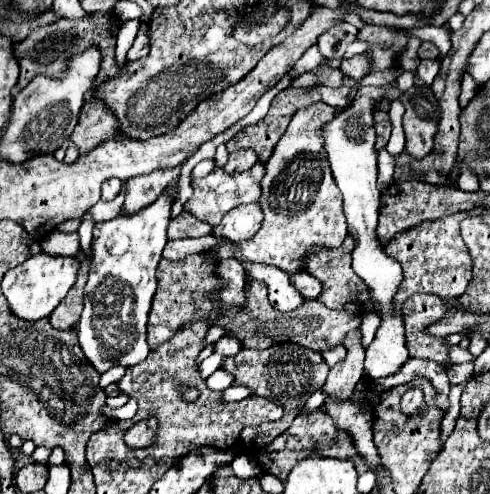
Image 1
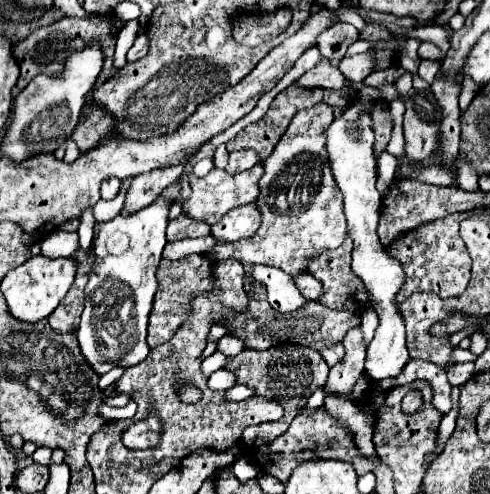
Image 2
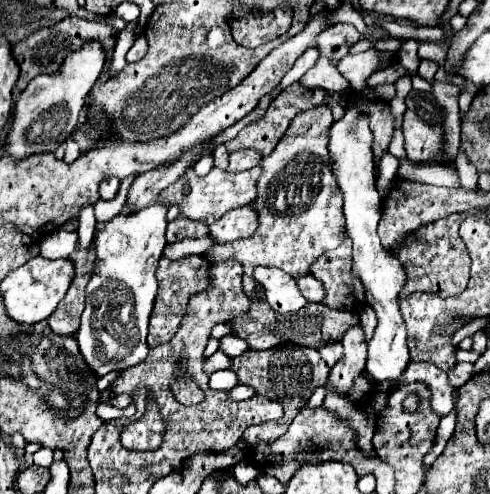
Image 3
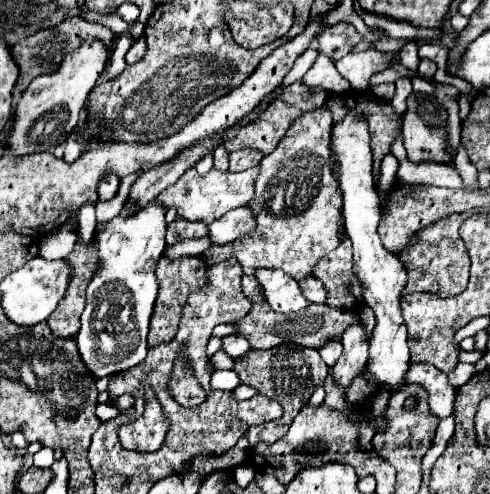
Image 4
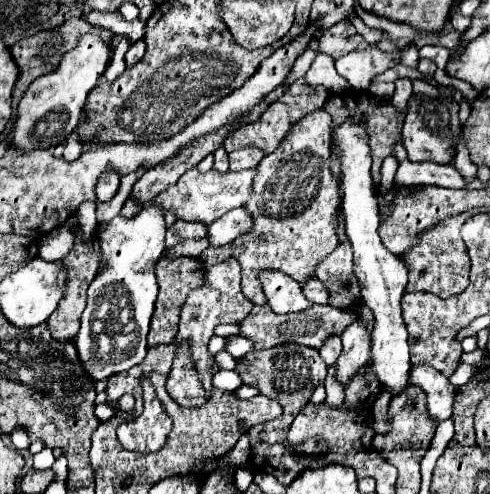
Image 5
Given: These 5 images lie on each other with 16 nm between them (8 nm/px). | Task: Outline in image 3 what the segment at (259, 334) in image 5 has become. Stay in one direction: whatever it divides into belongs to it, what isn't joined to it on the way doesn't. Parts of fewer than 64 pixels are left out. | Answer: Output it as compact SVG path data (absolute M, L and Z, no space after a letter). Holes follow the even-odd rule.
M262 300L262 302L252 302L248 314L240 320L234 320L232 326L236 328L236 336L244 338L254 350L268 350L286 342L318 350L318 348L324 348L328 342L342 340L344 332L358 322L360 322L358 314L348 310L334 310L324 304L308 304L304 310L298 310L292 314L276 314L270 308L270 304Z

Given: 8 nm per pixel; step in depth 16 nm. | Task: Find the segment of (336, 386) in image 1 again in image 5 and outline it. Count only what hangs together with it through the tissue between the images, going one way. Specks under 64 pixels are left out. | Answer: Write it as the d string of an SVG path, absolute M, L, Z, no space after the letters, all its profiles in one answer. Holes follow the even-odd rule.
M358 318L356 324L350 324L342 332L342 354L336 362L338 380L342 384L348 384L350 378L368 362L370 348L372 348L372 336L368 330L368 324Z

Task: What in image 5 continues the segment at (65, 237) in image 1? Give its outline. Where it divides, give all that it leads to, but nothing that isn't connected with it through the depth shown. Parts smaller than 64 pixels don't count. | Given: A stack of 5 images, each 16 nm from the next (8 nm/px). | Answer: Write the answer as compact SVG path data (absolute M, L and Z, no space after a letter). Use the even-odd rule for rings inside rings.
M66 226L56 228L56 232L50 232L48 236L44 236L44 240L40 240L38 256L50 262L54 258L64 258L66 250L70 250L72 244L74 244L74 234L66 230Z

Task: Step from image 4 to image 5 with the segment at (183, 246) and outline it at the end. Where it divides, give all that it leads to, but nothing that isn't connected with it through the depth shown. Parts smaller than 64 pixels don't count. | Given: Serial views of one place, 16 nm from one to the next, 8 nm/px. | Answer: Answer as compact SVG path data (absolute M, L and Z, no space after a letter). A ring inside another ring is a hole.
M202 238L202 240L184 240L182 244L178 244L176 248L172 248L168 252L170 258L178 258L178 256L200 256L202 250L208 248L208 240Z

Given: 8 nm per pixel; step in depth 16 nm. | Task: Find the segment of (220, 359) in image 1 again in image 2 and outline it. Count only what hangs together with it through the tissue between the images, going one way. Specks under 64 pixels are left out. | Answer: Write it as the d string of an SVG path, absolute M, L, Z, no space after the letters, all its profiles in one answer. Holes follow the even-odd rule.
M215 352L202 361L202 372L208 377L218 369L224 369L226 365L227 357L220 352Z

